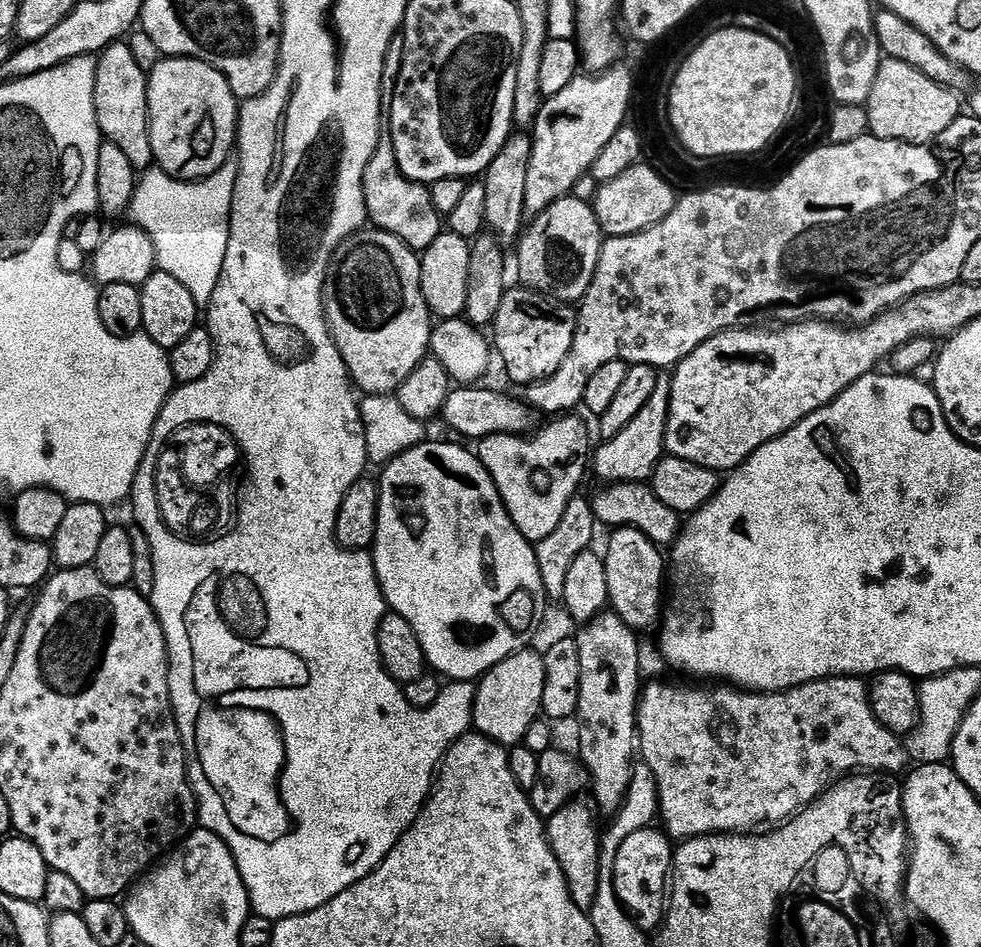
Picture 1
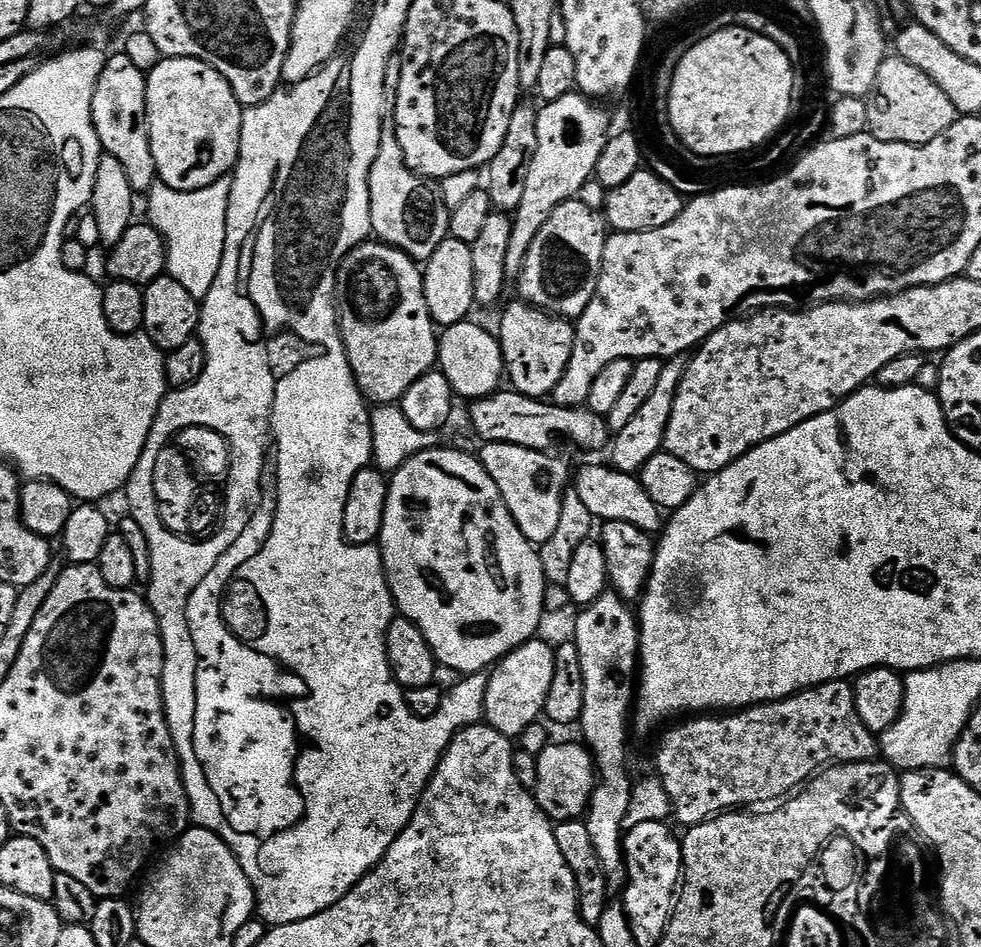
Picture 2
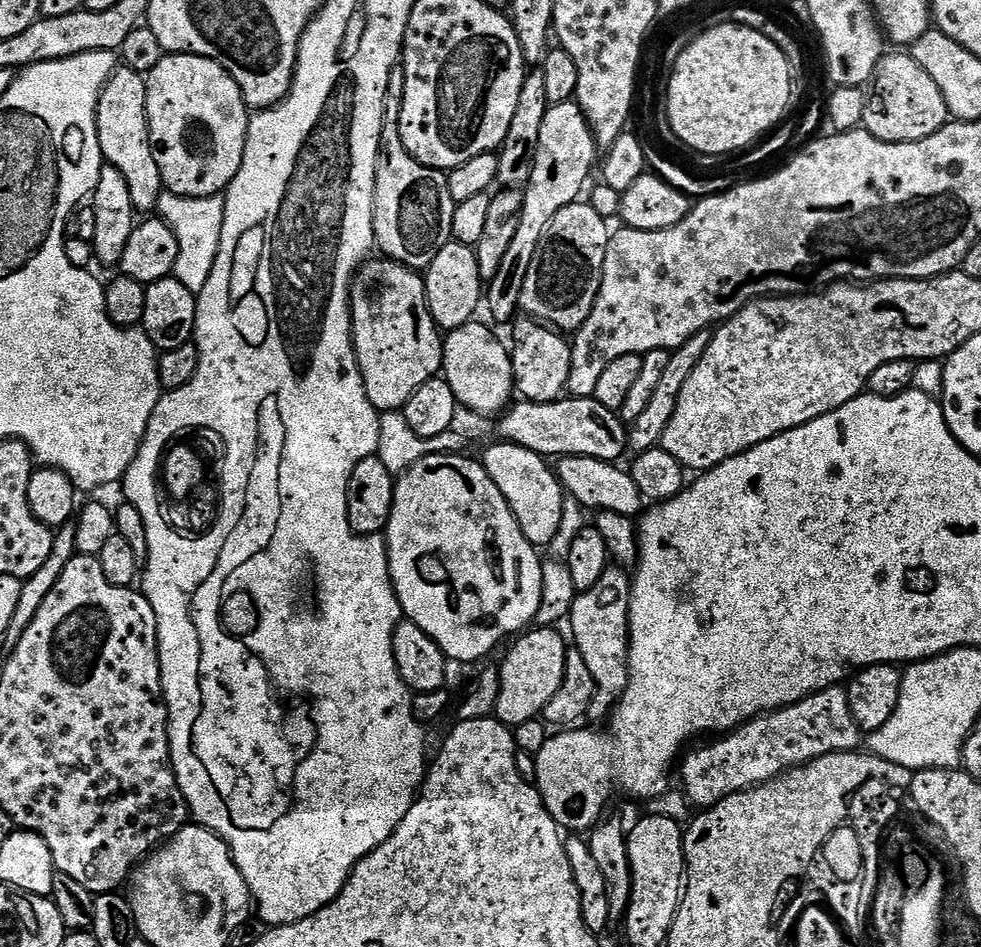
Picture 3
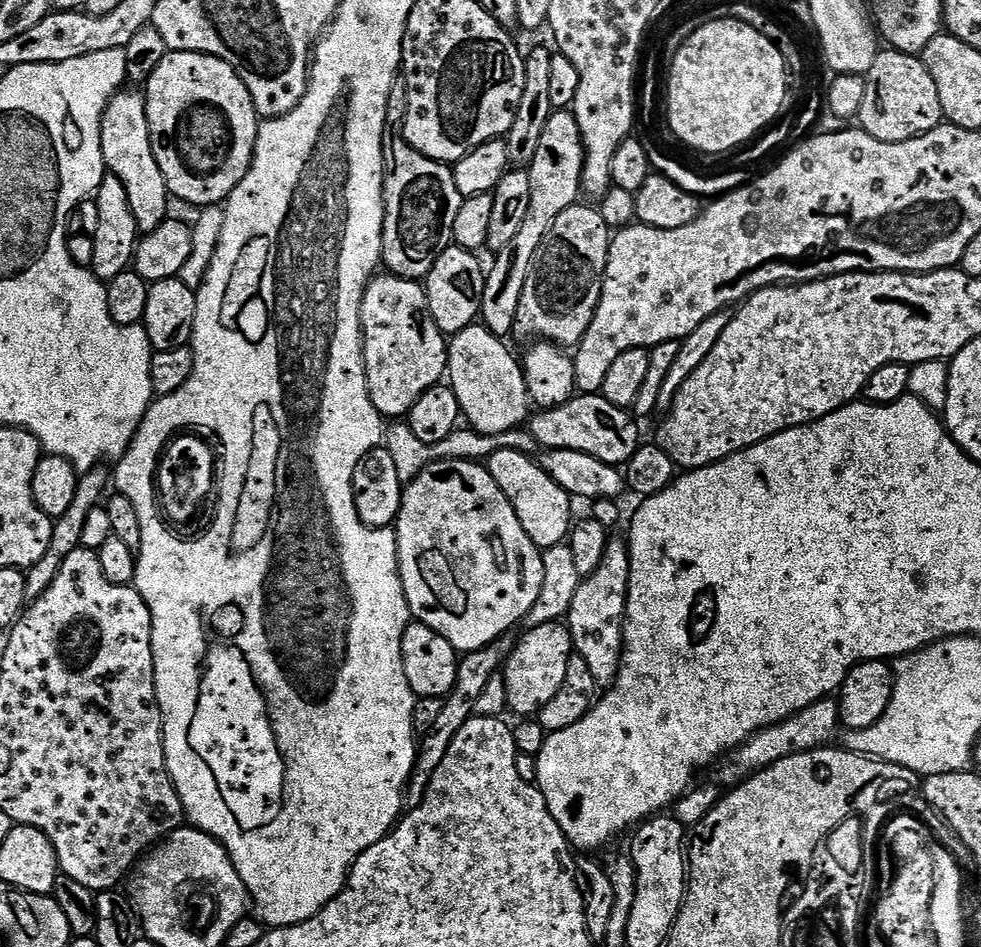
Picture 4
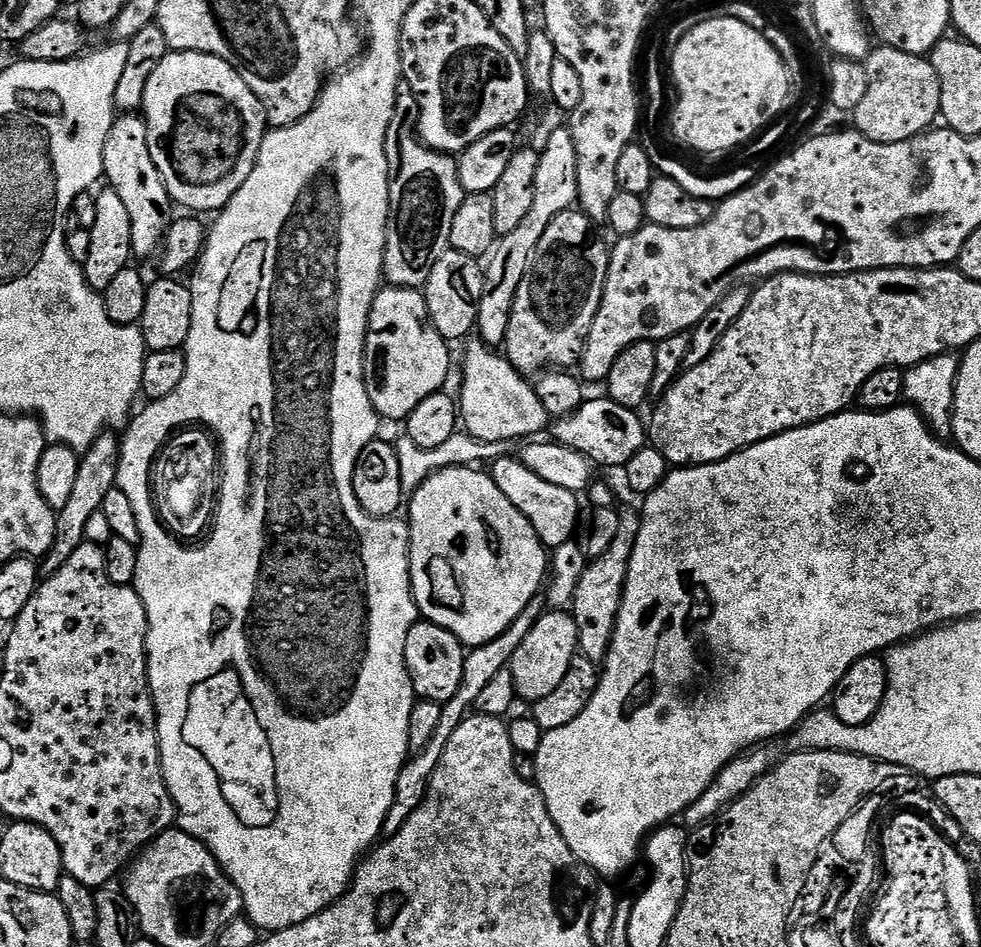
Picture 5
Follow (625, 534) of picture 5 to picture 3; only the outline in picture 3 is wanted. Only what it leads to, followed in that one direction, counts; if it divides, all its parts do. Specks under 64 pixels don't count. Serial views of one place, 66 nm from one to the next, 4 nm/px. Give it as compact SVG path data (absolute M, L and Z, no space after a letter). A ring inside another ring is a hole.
M609 566L590 590L577 595L567 616L566 624L572 627L572 636L576 639L574 647L582 654L594 678L594 698L587 714L589 721L607 721L628 685L628 603L631 597L629 573L623 567Z

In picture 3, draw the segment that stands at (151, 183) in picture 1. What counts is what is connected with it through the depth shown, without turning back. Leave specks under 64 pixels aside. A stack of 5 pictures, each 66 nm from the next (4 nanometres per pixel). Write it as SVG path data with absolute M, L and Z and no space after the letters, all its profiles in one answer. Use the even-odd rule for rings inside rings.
M164 192L161 193L156 208L161 219L173 230L179 244L179 254L172 274L188 290L199 294L210 276L218 246L221 244L222 222L225 216L223 195L196 197Z

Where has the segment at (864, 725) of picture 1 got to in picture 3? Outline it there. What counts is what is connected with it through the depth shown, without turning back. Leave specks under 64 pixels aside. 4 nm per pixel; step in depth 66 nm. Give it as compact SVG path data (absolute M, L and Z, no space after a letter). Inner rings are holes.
M847 687L823 688L790 706L755 716L727 734L692 746L697 748L689 747L679 761L678 772L680 768L682 791L689 805L696 807L697 804L697 809L703 810L730 794L757 788L820 756L831 752L855 752L861 744L862 733L858 722L854 722L854 714L850 714Z

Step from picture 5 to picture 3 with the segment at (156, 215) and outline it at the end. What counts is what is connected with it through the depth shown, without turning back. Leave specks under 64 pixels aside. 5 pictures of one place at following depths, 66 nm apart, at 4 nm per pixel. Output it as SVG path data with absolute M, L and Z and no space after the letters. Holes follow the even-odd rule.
M125 66L117 67L104 84L96 107L96 129L102 154L107 163L122 170L122 178L126 178L126 186L130 186L130 198L140 214L148 214L144 212L152 212L157 207L164 188L164 179L158 170L158 162L154 162L150 146L147 89L148 82L143 75Z

